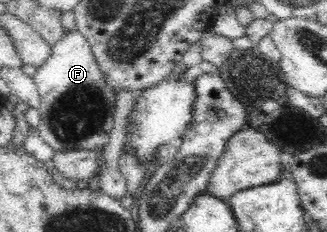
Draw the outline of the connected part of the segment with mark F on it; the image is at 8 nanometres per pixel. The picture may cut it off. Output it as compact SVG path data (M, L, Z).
M74 28L72 32L63 34L51 48L51 55L44 65L40 66L33 76L37 90L39 91L38 112L41 116L37 129L48 146L56 150L96 150L108 144L110 132L114 128L114 108L116 104L116 92L110 88L104 80L103 73L92 54L92 47L82 36L82 33Z

